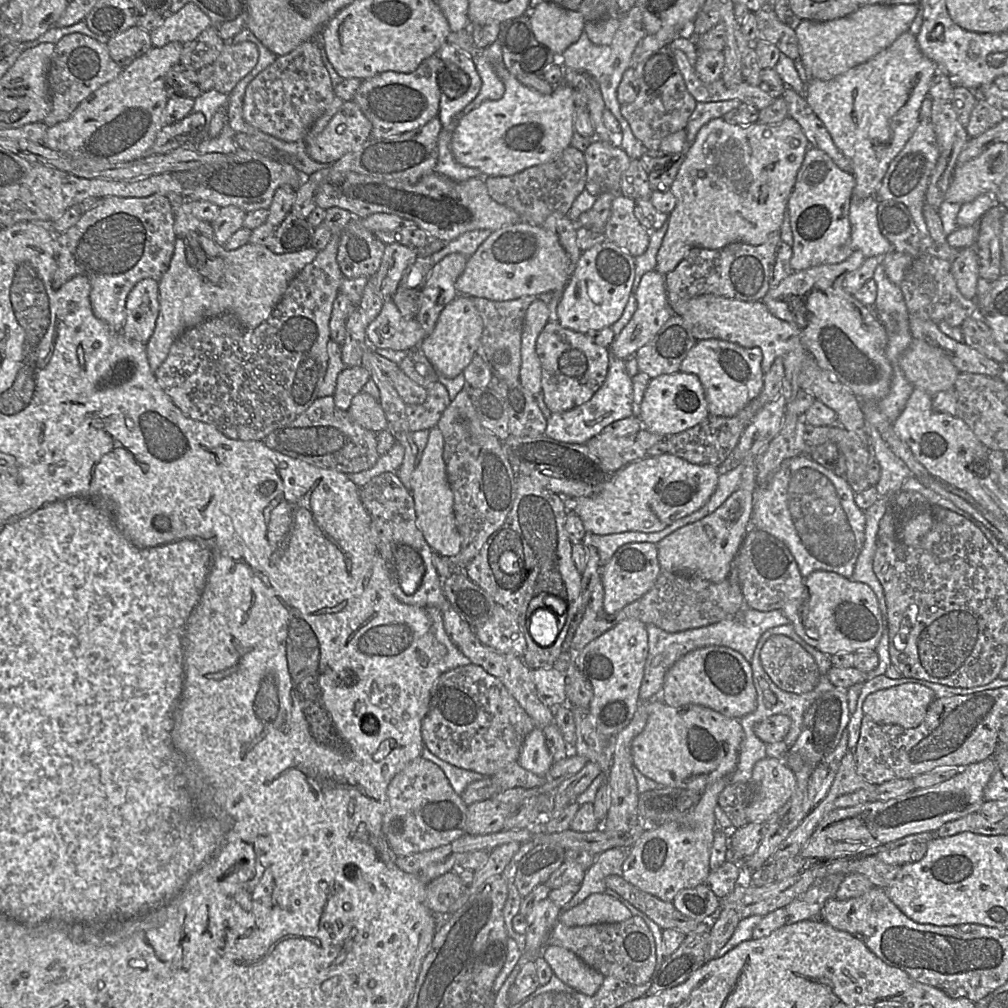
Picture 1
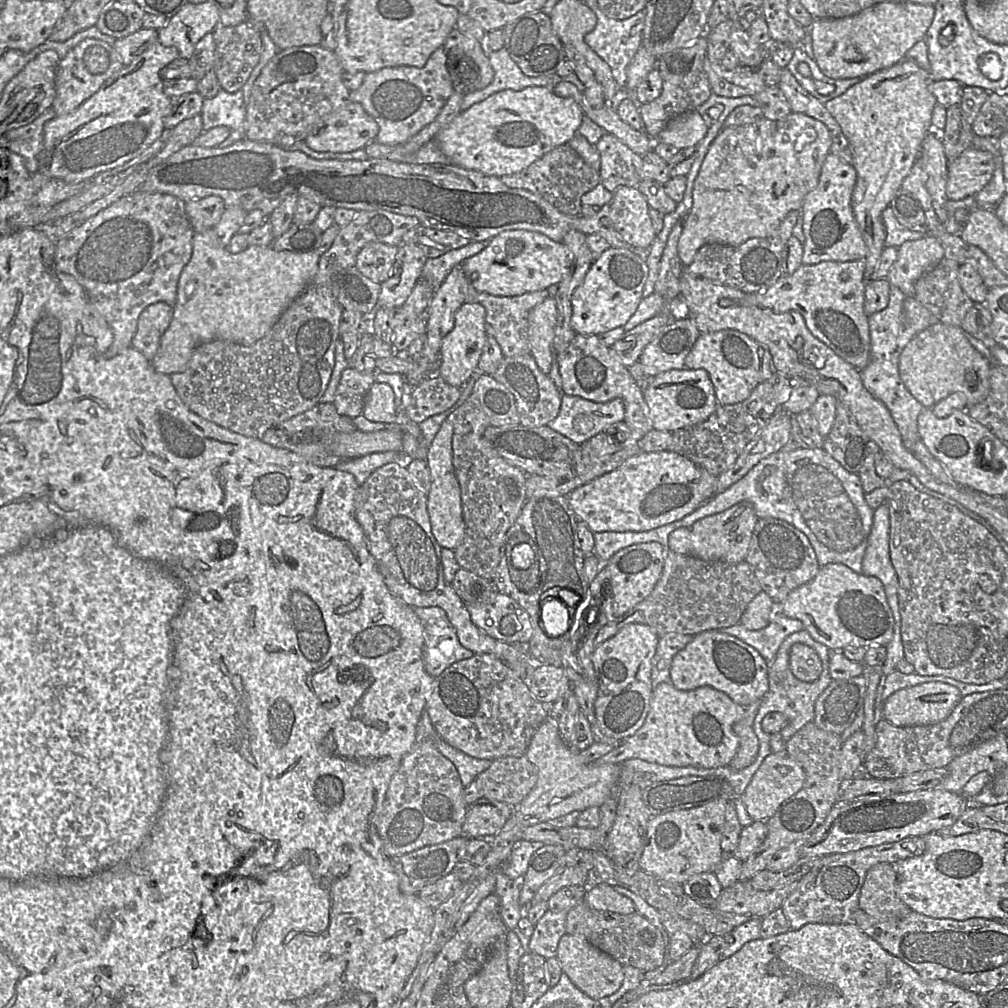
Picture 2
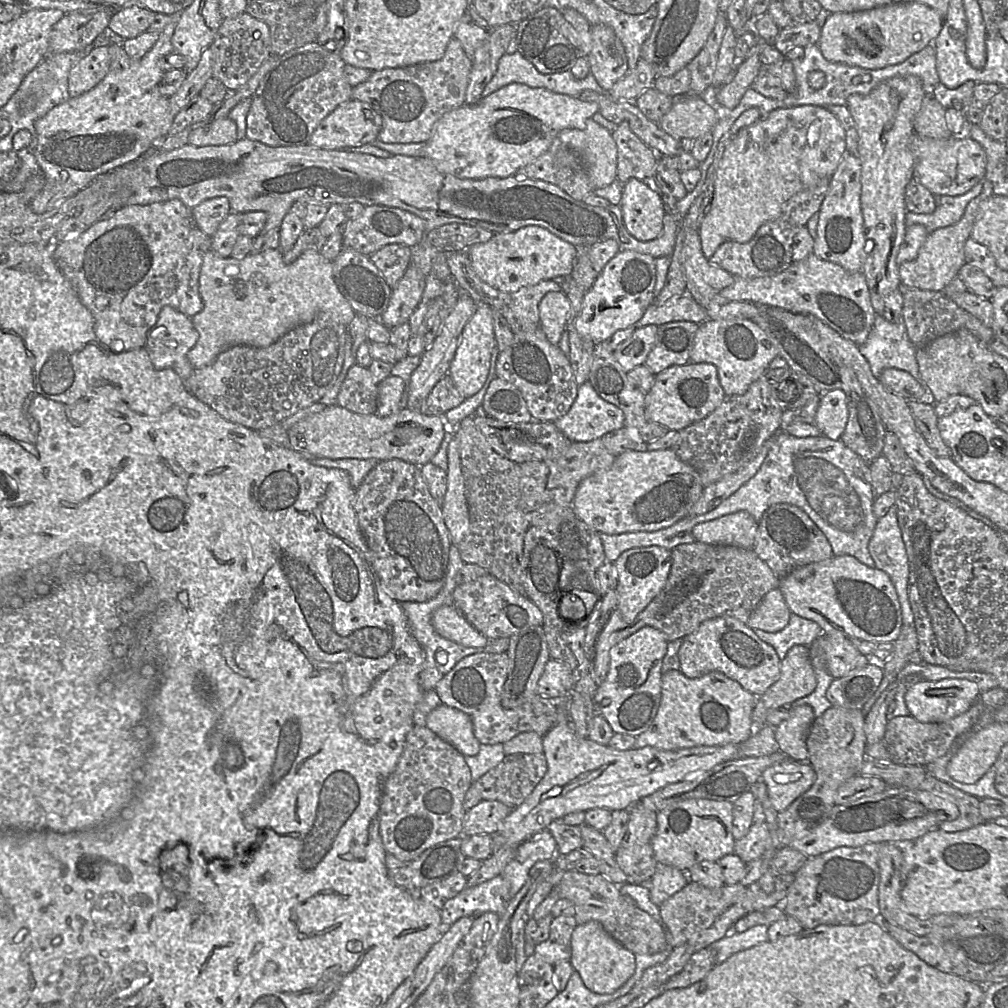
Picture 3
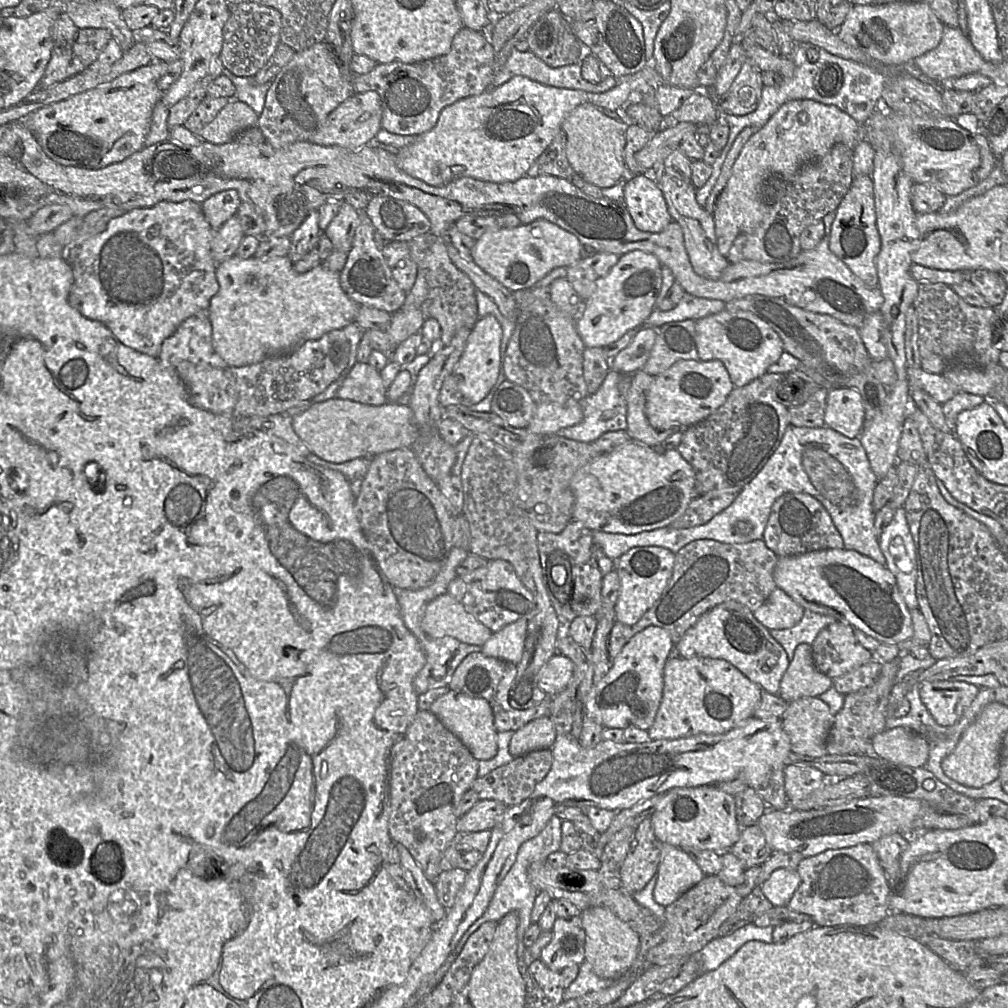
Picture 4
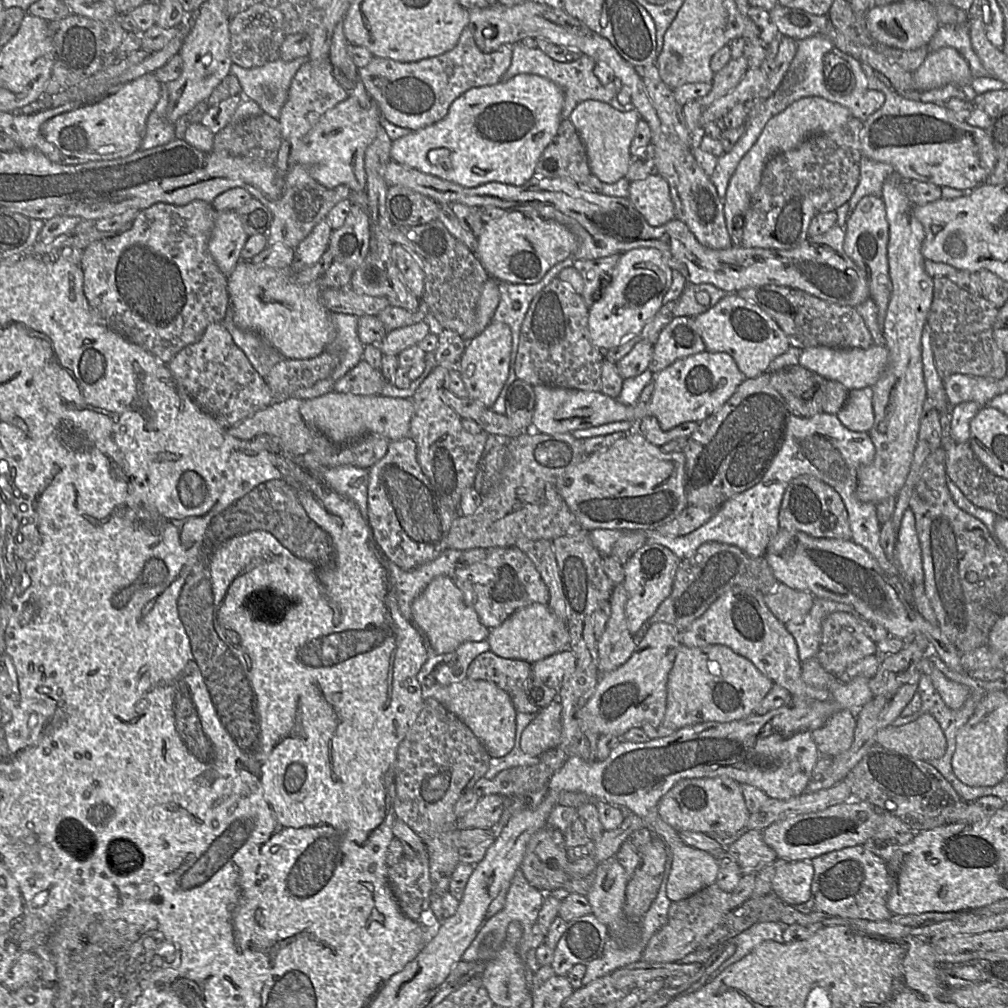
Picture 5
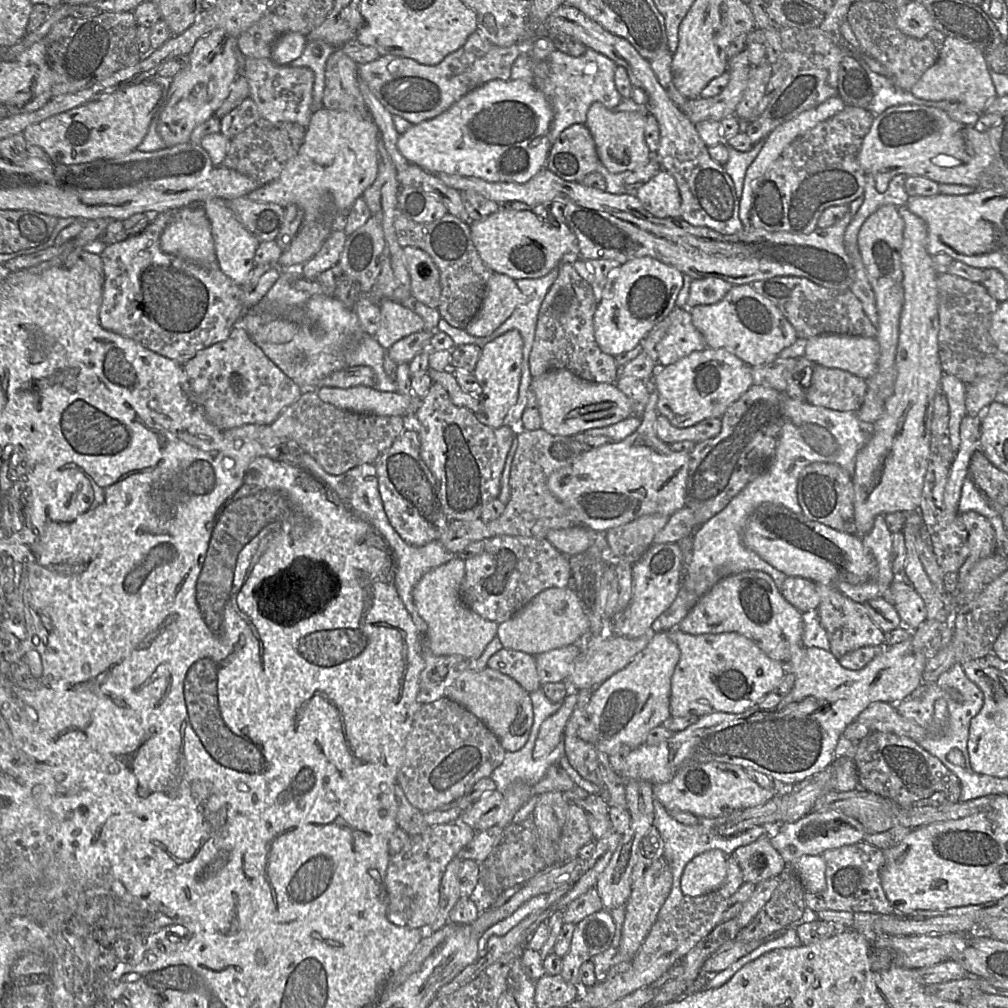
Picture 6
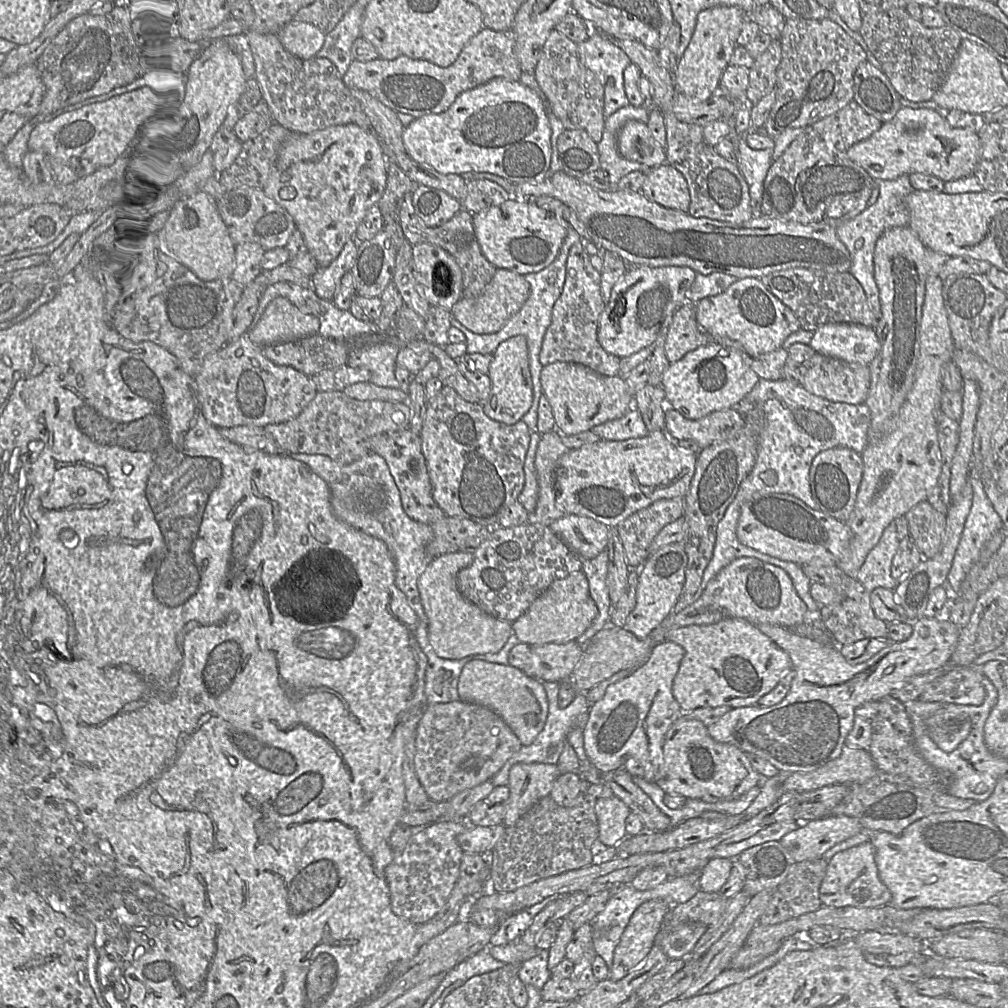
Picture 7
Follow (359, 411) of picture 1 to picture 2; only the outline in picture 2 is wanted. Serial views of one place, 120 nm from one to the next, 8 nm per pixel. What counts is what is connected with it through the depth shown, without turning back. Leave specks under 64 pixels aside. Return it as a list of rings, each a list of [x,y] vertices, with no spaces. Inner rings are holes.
[[[374,382],[370,387],[361,415],[370,421],[387,424],[408,420],[397,411],[392,387],[379,382]]]

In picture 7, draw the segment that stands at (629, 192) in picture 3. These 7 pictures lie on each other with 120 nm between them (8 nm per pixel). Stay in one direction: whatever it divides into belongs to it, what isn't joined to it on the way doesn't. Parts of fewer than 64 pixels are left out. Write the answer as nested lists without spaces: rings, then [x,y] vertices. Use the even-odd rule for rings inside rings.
[[[663,163],[648,169],[641,191],[650,201],[687,213],[690,194],[686,179],[675,167]]]

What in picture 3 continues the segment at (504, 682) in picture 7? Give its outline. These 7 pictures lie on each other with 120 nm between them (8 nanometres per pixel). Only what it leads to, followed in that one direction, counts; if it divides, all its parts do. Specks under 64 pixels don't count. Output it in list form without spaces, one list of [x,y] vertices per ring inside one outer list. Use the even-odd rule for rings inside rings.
[[[441,703],[428,714],[425,726],[441,739],[454,746],[463,756],[475,756],[480,750],[481,744],[474,736],[470,717],[458,709]]]

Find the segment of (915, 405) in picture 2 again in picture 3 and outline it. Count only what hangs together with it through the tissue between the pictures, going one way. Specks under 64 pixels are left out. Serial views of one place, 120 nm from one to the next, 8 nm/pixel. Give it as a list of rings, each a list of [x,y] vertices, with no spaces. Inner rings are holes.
[[[876,314],[869,336],[859,346],[859,349],[876,378],[879,378],[885,369],[896,368],[904,370],[919,379],[919,369],[916,360],[917,348],[910,341],[904,323],[893,323],[886,320],[883,314]]]

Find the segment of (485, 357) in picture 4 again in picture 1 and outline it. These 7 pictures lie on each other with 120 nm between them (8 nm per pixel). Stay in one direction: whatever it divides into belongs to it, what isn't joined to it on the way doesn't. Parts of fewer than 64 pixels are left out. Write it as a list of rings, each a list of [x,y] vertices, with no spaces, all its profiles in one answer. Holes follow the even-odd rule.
[[[458,294],[441,311],[433,332],[424,337],[418,347],[434,366],[437,373],[446,378],[454,378],[462,374],[477,354],[482,332],[482,318],[470,297]]]

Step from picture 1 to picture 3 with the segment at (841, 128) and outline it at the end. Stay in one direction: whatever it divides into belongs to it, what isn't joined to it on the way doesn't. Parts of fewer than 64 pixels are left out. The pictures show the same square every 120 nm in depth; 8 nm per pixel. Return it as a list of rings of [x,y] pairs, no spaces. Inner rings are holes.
[[[907,75],[885,80],[866,95],[852,94],[847,98],[846,107],[858,132],[861,210],[867,239],[871,240],[871,252],[863,265],[863,273],[876,314],[883,314],[885,298],[894,290],[901,289],[896,259],[907,228],[905,189],[914,179],[916,163],[911,150],[915,132],[913,122],[927,94],[929,90],[918,77]]]

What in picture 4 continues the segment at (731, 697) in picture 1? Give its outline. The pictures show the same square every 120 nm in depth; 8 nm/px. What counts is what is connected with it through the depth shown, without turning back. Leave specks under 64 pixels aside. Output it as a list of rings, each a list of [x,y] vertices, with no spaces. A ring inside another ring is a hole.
[[[729,600],[702,615],[675,645],[680,657],[722,659],[742,672],[767,693],[778,694],[780,681],[789,665],[783,647],[744,605]]]

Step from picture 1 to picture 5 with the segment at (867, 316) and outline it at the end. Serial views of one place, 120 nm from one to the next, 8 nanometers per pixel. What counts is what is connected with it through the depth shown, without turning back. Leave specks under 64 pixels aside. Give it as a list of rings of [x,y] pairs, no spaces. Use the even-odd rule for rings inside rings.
[[[835,224],[824,234],[807,237],[799,246],[790,250],[746,248],[733,245],[727,249],[711,249],[699,243],[693,233],[686,231],[686,240],[681,240],[685,269],[681,273],[687,283],[712,284],[728,294],[742,289],[756,288],[764,285],[777,285],[804,291],[824,301],[856,308],[870,298],[870,290],[865,277],[857,265],[847,256],[843,249],[845,239],[844,227]]]

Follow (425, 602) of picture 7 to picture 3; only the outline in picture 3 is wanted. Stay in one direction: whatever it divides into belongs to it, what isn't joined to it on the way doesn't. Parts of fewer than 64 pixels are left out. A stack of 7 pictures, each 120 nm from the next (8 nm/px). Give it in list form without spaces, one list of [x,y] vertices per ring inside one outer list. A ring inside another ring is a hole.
[[[454,605],[439,607],[431,619],[435,631],[440,636],[462,646],[485,648],[489,642]]]

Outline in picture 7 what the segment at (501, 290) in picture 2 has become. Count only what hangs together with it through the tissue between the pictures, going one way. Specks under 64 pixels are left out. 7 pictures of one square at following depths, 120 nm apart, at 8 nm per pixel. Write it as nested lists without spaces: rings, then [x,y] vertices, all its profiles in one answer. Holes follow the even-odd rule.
[[[526,197],[508,198],[501,205],[489,207],[475,215],[472,214],[472,222],[476,239],[485,258],[496,268],[507,269],[523,276],[539,272],[554,261],[568,229],[568,223],[563,218],[557,220],[552,212],[539,207]]]

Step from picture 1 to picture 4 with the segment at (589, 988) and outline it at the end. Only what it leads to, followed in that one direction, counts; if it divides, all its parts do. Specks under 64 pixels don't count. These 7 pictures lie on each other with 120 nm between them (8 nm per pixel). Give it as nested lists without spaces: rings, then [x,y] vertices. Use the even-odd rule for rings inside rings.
[[[591,907],[581,914],[585,931],[585,961],[602,979],[620,979],[632,967],[640,947],[640,937],[607,908]]]

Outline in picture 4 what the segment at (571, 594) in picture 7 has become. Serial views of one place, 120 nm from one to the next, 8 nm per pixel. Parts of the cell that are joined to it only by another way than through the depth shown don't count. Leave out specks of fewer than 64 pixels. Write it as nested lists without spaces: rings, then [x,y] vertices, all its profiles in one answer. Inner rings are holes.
[[[518,620],[493,632],[490,639],[483,645],[481,653],[518,664],[523,655],[528,622]]]

